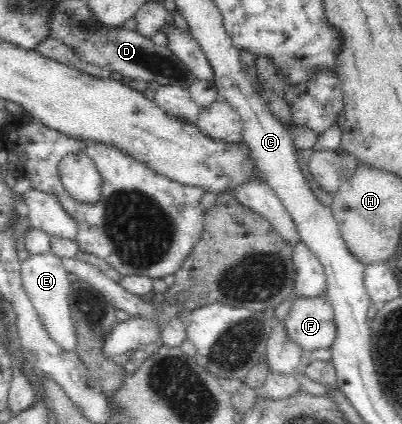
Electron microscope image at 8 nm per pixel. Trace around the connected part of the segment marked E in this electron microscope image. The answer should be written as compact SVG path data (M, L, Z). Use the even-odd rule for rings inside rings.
M28 254L22 261L22 282L26 294L50 337L66 351L77 351L76 324L72 320L69 303L68 271L55 254Z

